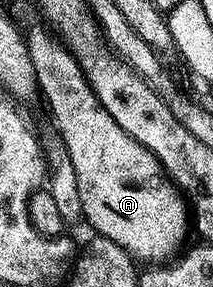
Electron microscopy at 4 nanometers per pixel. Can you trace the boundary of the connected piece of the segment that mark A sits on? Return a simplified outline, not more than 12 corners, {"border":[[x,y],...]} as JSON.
{"border":[[46,26],[26,28],[38,94],[84,220],[136,260],[189,235],[184,198]]}

